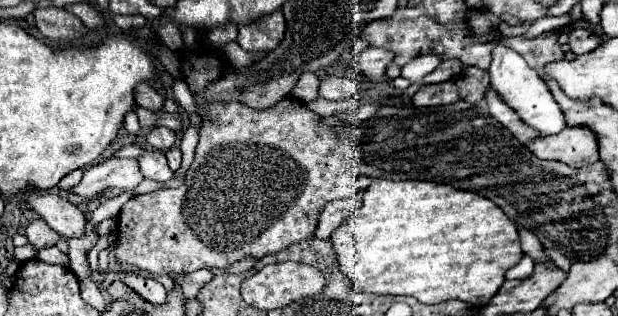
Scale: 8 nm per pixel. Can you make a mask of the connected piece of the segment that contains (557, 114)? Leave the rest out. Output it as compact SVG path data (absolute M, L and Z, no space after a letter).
M496 44L492 50L492 66L488 72L490 72L490 88L494 88L502 96L502 100L512 110L518 112L522 122L536 128L540 134L558 134L562 128L566 128L564 114L554 96L550 94L546 82L526 64L526 60L518 52L514 52L504 44Z

